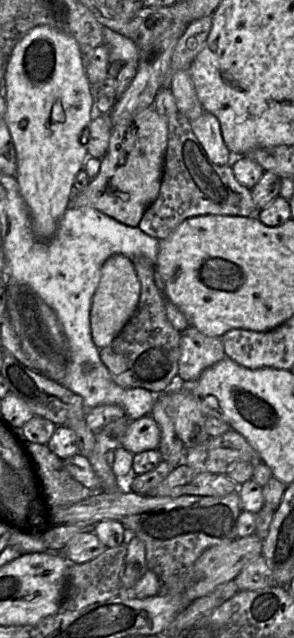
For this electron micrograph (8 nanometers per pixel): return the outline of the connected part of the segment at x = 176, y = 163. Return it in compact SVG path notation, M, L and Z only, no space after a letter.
M177 111L170 116L164 172L159 194L147 208L138 227L146 234L163 240L187 218L199 215L252 216L257 208L251 189L237 181L232 167L215 164L206 154L189 119Z

